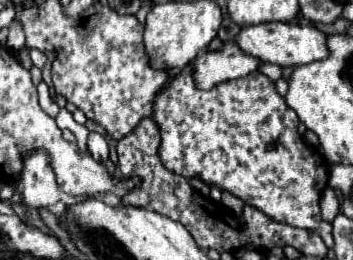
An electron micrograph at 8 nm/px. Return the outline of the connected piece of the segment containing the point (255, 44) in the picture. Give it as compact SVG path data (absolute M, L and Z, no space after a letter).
M259 23L249 25L239 31L235 37L235 43L239 49L247 55L257 57L263 63L275 63L275 65L305 65L313 59L325 59L327 47L325 47L325 33L317 31L311 25L293 25L293 23Z

